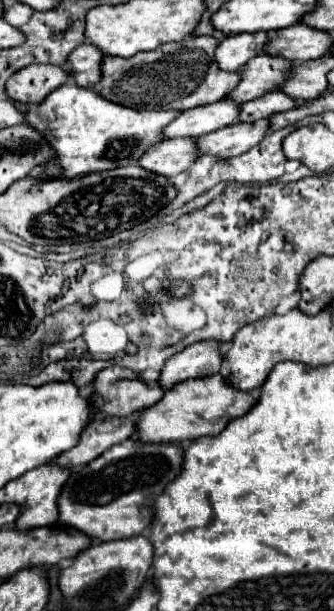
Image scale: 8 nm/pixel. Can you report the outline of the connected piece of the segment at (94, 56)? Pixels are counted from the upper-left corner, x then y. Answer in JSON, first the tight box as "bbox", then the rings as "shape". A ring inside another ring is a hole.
{"bbox":[68,44,104,88],"shape":[[[80,44],[70,52],[68,56],[68,68],[70,68],[70,78],[74,84],[82,88],[92,88],[100,80],[100,62],[104,54],[98,48],[92,48],[90,44]]]}

